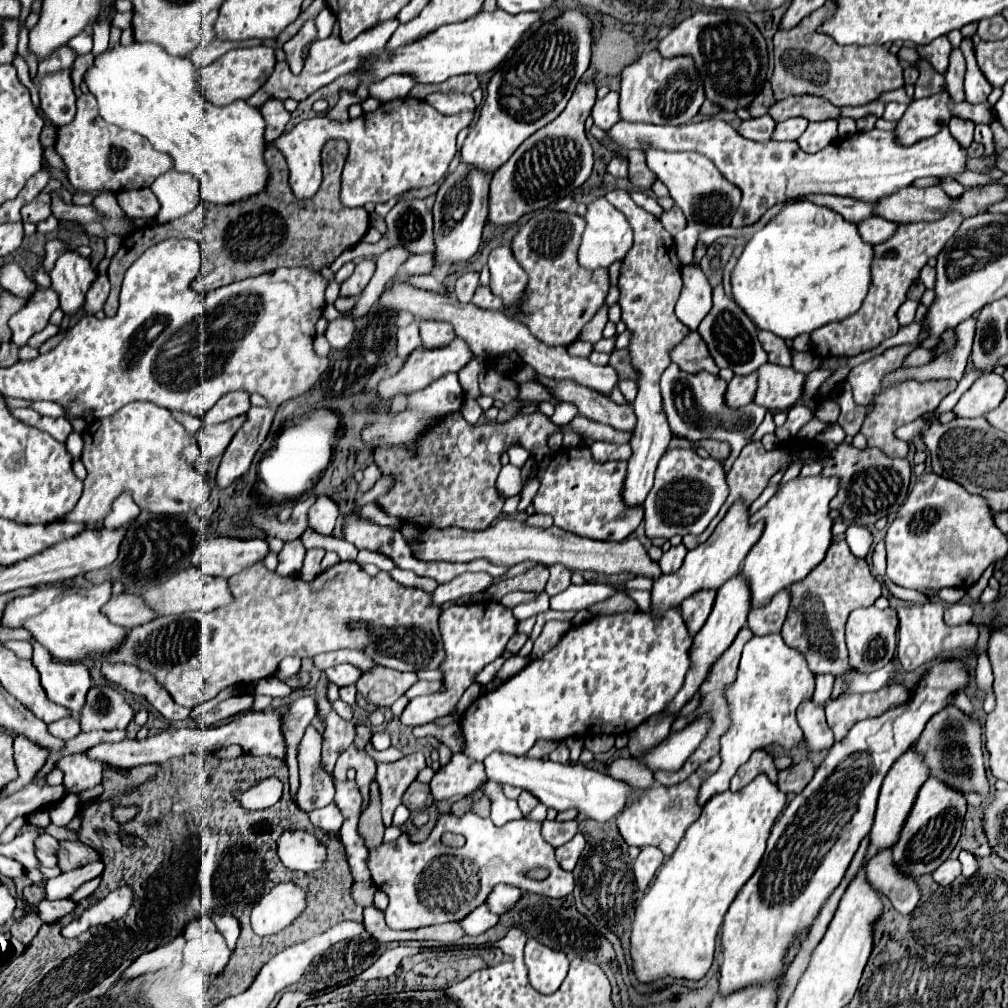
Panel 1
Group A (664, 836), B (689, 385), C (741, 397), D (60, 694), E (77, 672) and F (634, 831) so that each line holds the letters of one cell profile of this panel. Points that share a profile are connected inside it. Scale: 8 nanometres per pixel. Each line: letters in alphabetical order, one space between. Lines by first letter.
A F
B
C
D E

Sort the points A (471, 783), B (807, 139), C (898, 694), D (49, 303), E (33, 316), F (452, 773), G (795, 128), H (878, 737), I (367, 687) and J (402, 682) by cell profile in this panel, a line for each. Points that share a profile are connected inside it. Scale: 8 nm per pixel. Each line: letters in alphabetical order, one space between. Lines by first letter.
A F
B
C
D E
G
H
I J

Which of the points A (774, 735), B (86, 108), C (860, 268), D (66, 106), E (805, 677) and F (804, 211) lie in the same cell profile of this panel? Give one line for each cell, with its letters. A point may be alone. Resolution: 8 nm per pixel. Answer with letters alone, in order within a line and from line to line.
A E
B
C F
D

